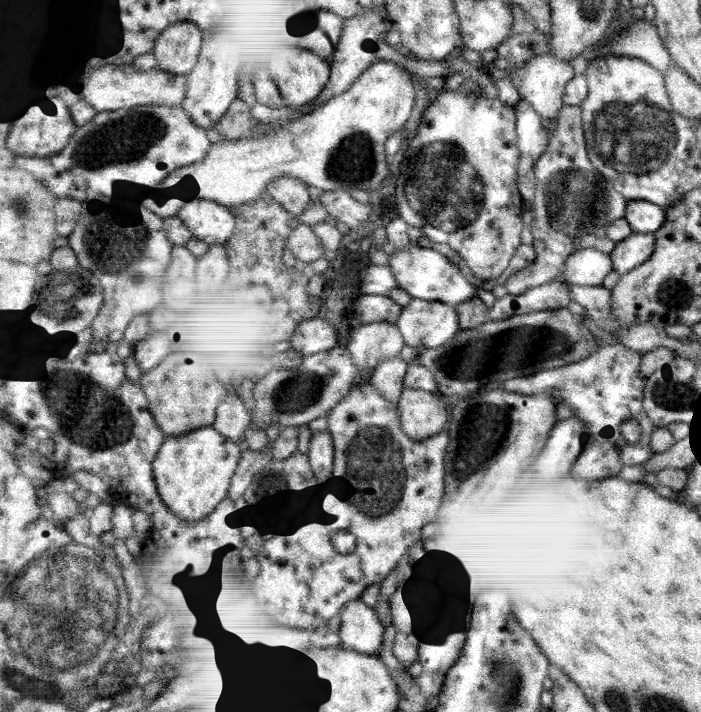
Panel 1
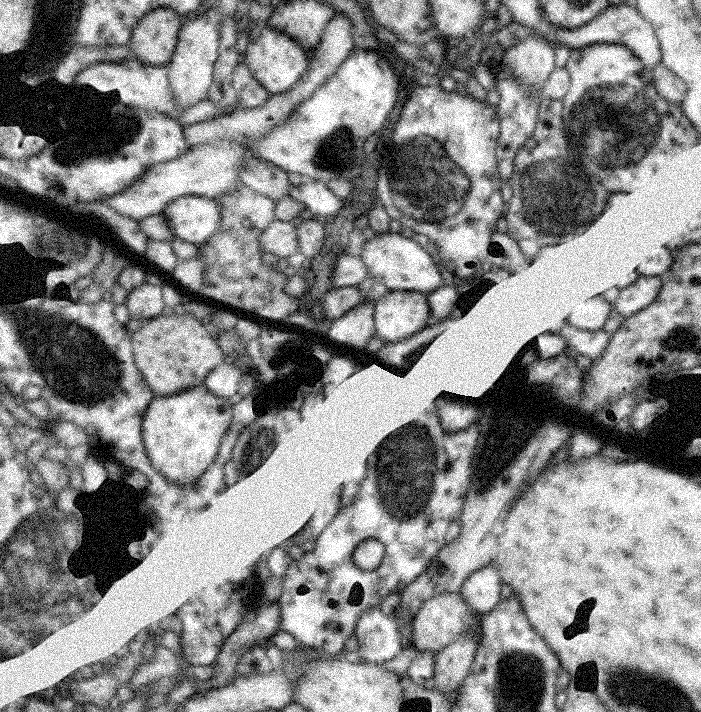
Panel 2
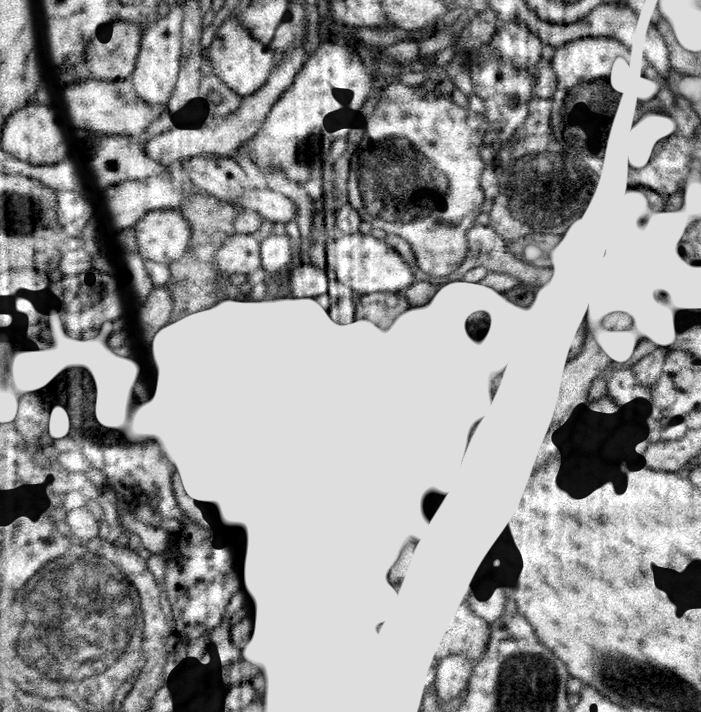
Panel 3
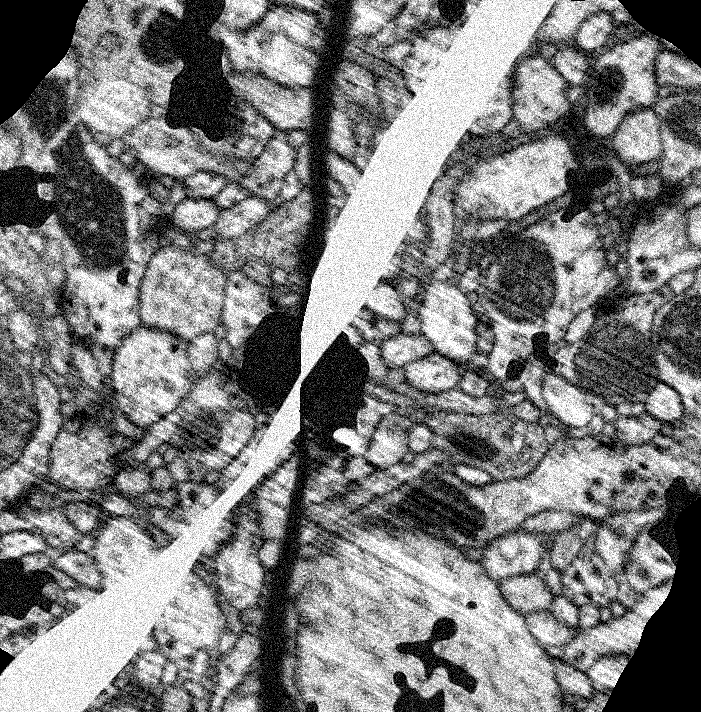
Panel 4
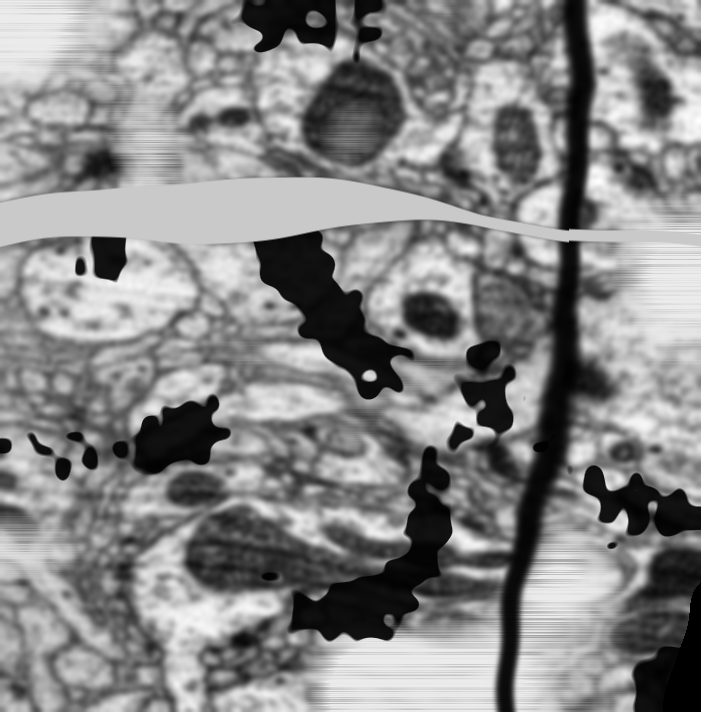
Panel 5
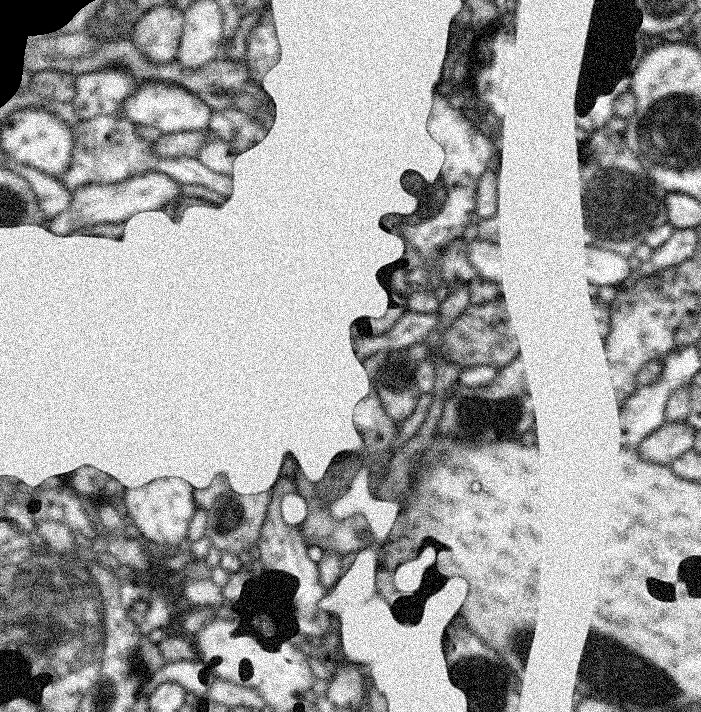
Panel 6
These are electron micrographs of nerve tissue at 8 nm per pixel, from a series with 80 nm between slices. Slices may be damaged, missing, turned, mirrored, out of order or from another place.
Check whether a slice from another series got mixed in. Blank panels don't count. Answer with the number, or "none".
5

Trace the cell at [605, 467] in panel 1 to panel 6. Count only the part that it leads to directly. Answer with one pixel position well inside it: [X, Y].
[674, 441]

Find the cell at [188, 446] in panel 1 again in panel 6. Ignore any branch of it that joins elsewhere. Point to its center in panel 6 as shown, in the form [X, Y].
[161, 500]

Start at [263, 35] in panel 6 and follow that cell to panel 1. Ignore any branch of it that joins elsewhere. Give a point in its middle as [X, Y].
[302, 77]

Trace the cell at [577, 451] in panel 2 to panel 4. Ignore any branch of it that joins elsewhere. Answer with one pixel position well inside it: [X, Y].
[514, 555]

